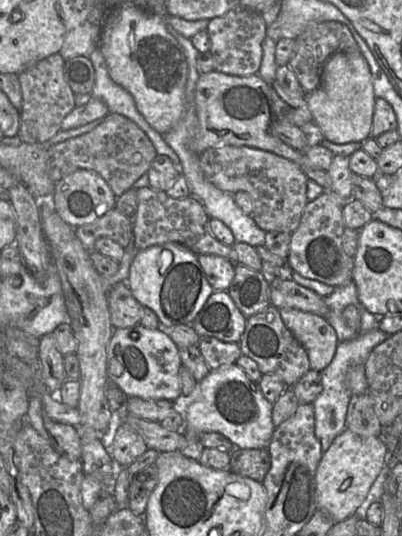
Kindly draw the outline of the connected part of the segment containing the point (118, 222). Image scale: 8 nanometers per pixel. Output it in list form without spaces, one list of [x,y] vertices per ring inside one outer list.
[[[116,207],[96,221],[76,228],[82,245],[93,252],[95,242],[107,237],[126,248],[133,242],[133,220],[121,213]]]

